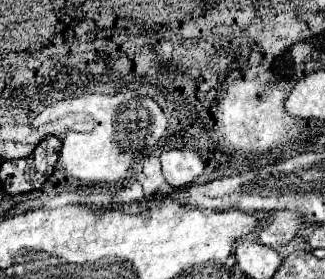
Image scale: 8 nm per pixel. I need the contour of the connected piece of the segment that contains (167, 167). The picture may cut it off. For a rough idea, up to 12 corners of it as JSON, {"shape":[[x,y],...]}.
{"shape":[[193,150],[161,154],[169,186],[193,184],[203,162]]}

